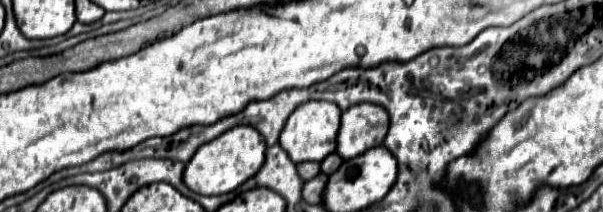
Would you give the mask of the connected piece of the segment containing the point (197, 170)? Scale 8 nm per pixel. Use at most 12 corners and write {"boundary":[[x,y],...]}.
{"boundary":[[237,125],[203,143],[183,183],[223,195],[265,161],[263,137]]}

